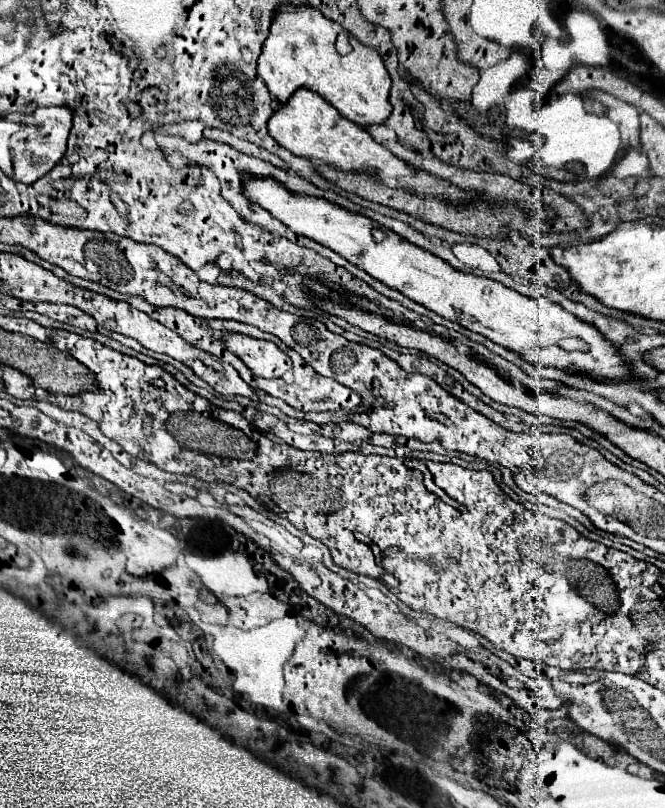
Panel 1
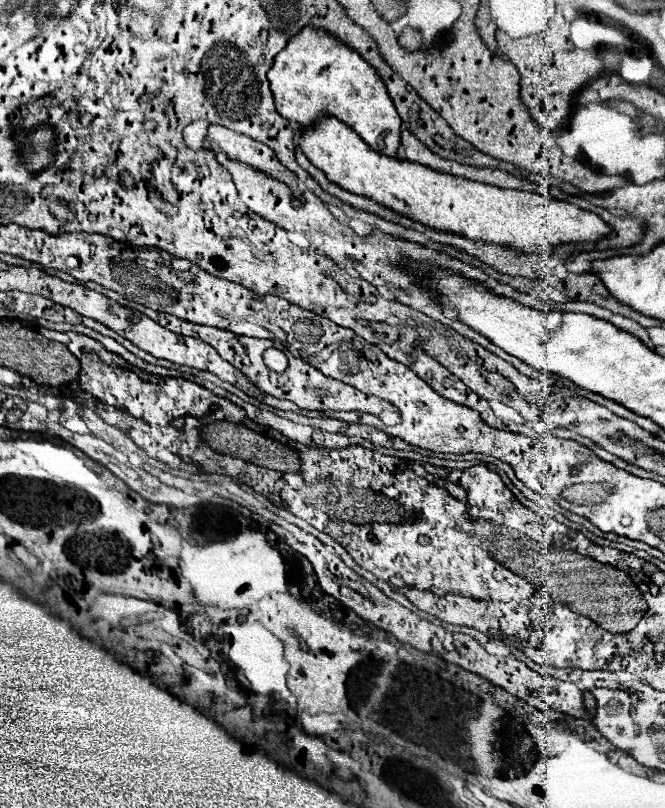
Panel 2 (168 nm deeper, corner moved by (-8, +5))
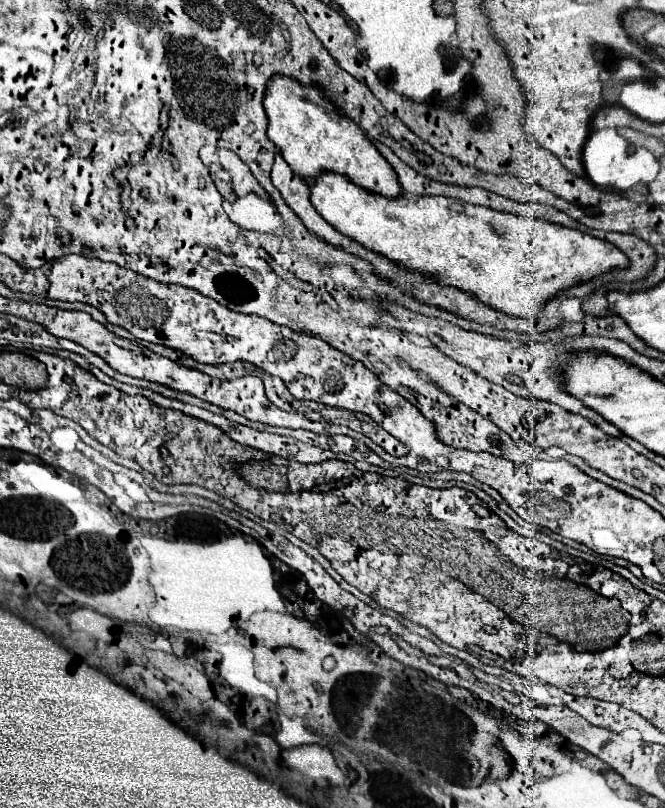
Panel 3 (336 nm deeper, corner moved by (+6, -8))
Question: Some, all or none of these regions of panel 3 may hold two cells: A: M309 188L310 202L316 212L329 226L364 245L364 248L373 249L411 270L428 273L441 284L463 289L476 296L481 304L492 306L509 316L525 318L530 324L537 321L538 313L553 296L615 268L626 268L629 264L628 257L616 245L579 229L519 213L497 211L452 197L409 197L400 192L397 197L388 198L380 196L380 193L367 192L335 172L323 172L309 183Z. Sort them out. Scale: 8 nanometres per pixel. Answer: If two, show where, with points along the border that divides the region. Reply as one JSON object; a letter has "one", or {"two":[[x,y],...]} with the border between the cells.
{"A":"one"}

